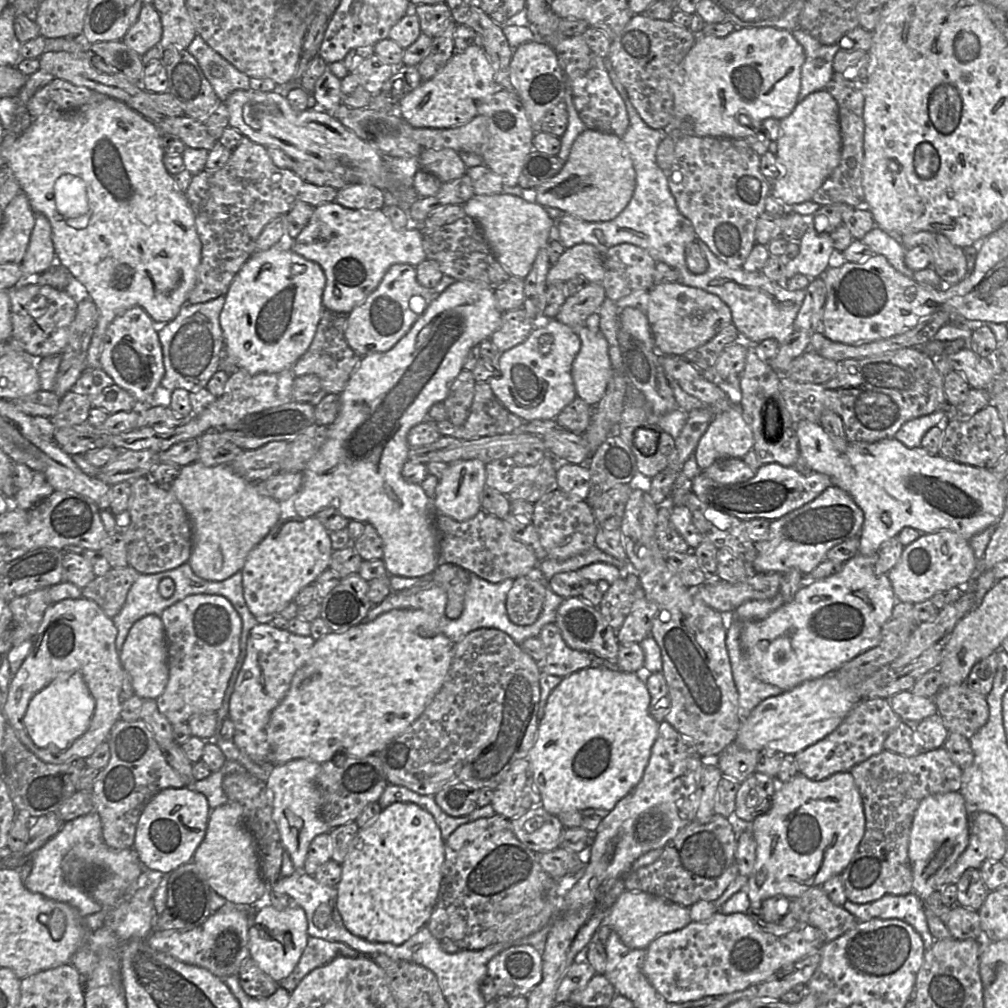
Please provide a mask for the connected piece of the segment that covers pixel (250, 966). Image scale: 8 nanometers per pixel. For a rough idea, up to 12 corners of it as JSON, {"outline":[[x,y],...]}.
{"outline":[[251,958],[237,974],[250,997],[267,998],[279,984]]}

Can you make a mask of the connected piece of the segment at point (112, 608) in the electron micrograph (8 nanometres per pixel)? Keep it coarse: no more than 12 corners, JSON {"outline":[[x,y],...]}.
{"outline":[[112,568],[82,589],[111,619],[140,573]]}

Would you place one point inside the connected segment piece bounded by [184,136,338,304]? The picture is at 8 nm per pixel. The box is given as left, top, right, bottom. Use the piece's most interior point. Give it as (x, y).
(231, 205)

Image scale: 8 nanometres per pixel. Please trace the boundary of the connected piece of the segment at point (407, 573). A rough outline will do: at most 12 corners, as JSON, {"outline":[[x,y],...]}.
{"outline":[[456,281],[363,356],[285,511],[370,523],[388,575],[440,564],[407,436],[501,325]]}

